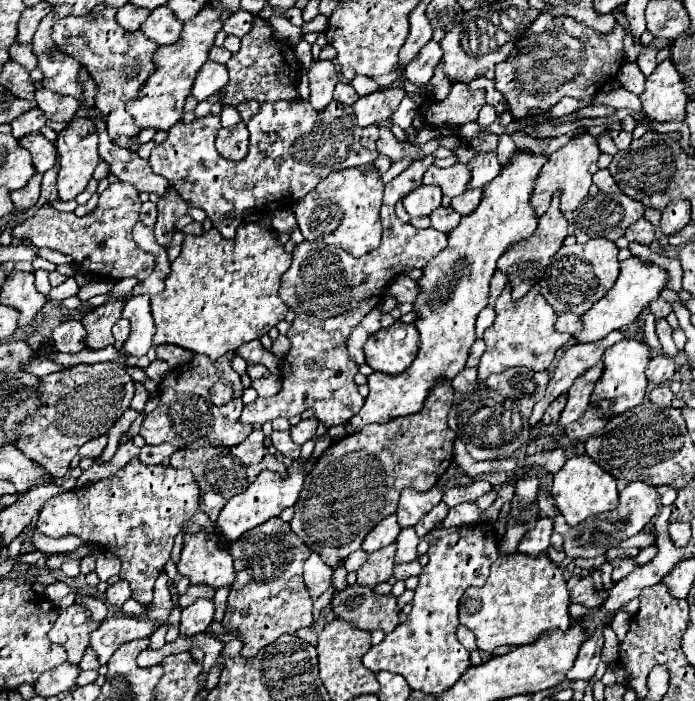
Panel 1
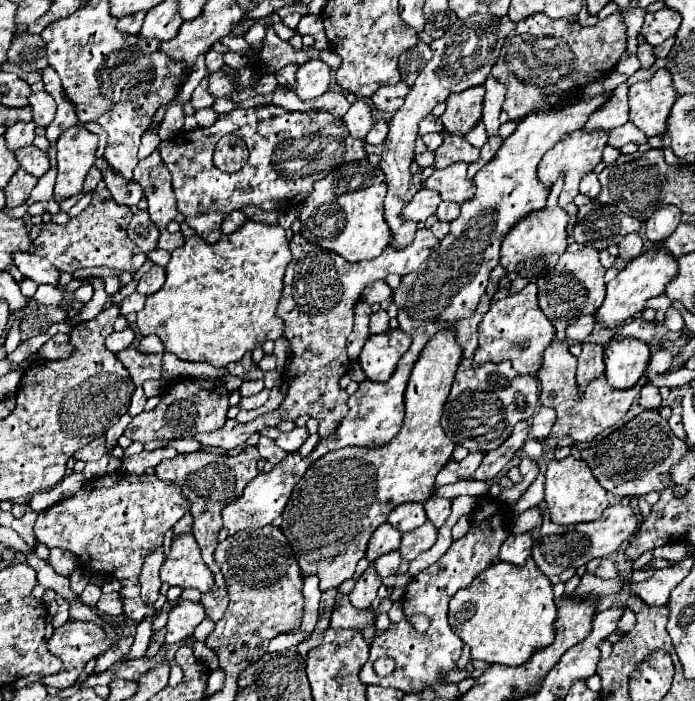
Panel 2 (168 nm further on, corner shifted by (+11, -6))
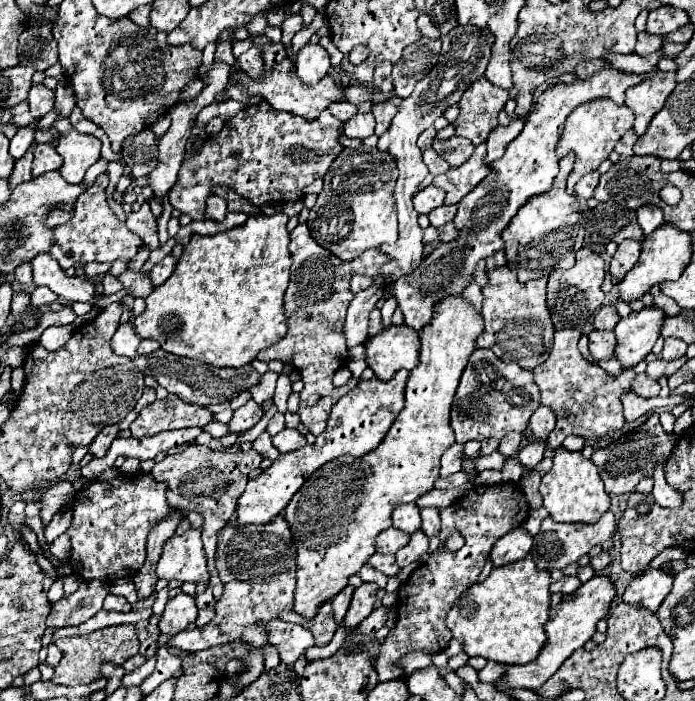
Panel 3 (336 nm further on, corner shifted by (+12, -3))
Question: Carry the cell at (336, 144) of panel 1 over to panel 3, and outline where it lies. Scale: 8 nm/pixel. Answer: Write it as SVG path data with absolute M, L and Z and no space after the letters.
M266 101L248 105L218 135L208 137L198 153L184 159L178 181L170 191L170 203L180 213L202 221L212 185L232 187L256 207L320 193L326 171L344 149L338 143L338 133L342 133L342 123L328 109L310 121L300 115L276 111Z

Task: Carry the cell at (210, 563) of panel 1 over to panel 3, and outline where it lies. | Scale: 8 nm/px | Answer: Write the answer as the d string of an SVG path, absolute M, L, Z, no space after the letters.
M188 529L184 535L174 535L162 551L156 573L164 581L190 581L206 583L210 579L206 571L206 553L202 549L200 529Z

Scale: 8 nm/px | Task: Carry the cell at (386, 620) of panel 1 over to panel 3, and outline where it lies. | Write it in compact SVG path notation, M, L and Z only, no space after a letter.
M348 585L344 591L340 591L340 595L336 595L336 597L332 599L334 619L336 619L336 623L338 623L338 625L342 625L342 621L344 621L346 609L348 609L348 605L350 605L350 601L352 601L352 591L354 591L354 587L352 587L352 585Z

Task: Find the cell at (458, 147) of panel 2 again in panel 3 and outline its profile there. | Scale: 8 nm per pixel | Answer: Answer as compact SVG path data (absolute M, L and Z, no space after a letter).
M450 137L450 139L434 139L432 147L436 149L436 153L446 159L452 167L458 167L462 163L466 163L470 159L470 155L474 153L474 145L468 143L468 139L464 137Z

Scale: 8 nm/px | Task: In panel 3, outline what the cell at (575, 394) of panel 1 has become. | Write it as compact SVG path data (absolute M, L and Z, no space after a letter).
M592 331L590 335L590 353L594 359L610 359L616 347L614 331Z

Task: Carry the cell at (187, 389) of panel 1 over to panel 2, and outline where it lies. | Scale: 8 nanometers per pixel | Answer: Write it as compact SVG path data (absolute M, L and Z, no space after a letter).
M177 378L167 382L161 402L151 412L141 412L135 416L129 426L125 428L125 436L129 440L137 440L141 444L153 442L153 440L181 440L181 438L195 438L203 432L219 430L227 422L227 410L229 410L229 392L221 384L215 388L215 392L207 392L197 378Z

